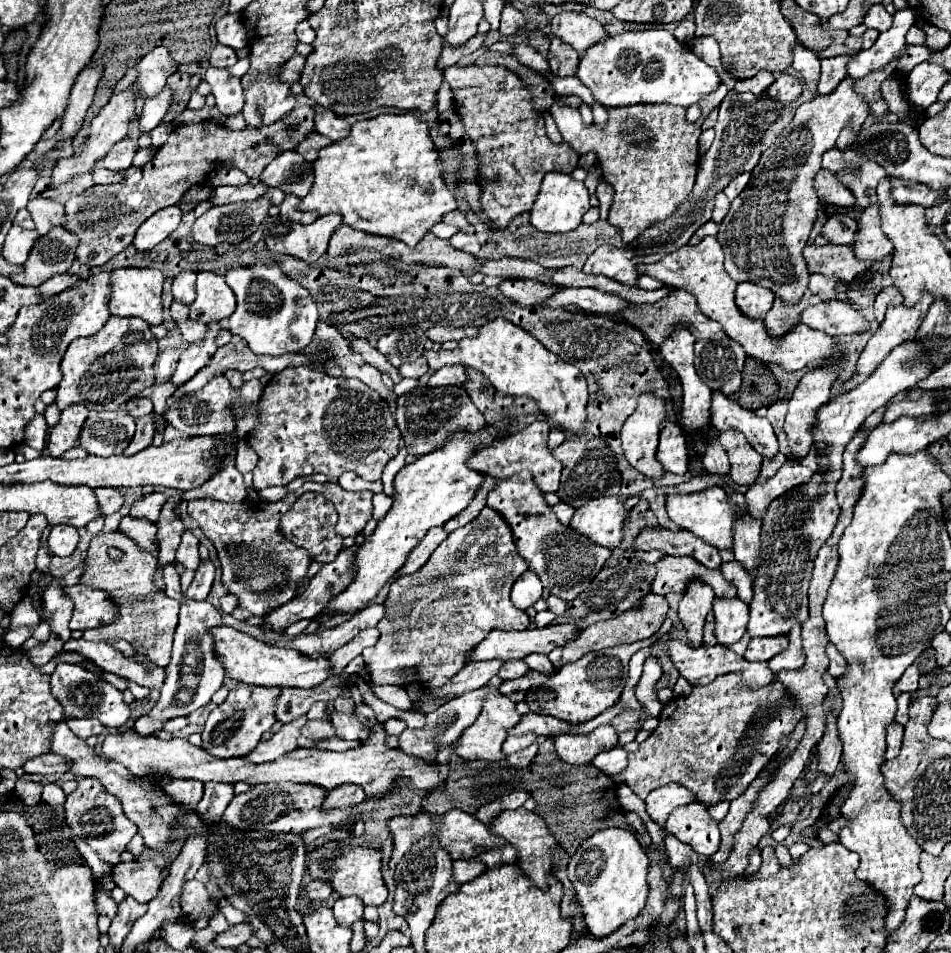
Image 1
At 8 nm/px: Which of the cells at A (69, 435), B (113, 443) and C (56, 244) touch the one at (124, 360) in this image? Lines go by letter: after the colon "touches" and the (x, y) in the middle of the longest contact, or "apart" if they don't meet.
A: touches (77, 403)
B: touches (109, 409)
C: apart

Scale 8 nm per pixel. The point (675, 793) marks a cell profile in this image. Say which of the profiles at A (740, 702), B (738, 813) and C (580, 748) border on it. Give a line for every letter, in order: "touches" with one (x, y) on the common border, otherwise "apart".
A: touches (669, 783)
B: apart
C: apart

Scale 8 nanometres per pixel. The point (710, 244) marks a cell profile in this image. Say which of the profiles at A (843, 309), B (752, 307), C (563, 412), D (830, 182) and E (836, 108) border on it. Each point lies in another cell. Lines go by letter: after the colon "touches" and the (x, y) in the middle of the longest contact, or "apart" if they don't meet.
A: touches (817, 329)
B: touches (740, 309)
C: apart
D: apart
E: touches (723, 261)

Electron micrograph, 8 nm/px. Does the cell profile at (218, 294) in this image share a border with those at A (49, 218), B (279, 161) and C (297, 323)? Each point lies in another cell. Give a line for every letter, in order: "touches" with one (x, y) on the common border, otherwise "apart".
A: apart
B: apart
C: touches (234, 295)

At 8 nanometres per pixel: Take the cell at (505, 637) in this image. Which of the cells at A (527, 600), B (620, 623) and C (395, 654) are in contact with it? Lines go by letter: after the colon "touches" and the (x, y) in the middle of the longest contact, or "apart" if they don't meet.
A: apart
B: touches (572, 638)
C: touches (487, 635)

